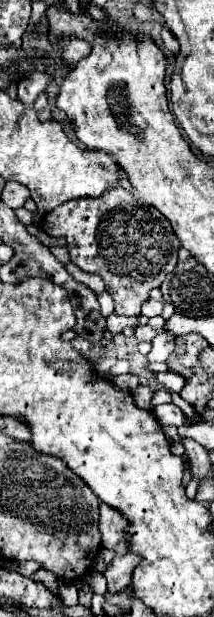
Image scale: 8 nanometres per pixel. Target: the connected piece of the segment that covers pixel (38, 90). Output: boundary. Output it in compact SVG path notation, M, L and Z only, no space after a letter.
M30 72L30 78L22 78L22 82L18 82L18 98L20 102L24 102L26 106L34 104L34 100L46 92L46 86L52 82L52 76L46 72Z

